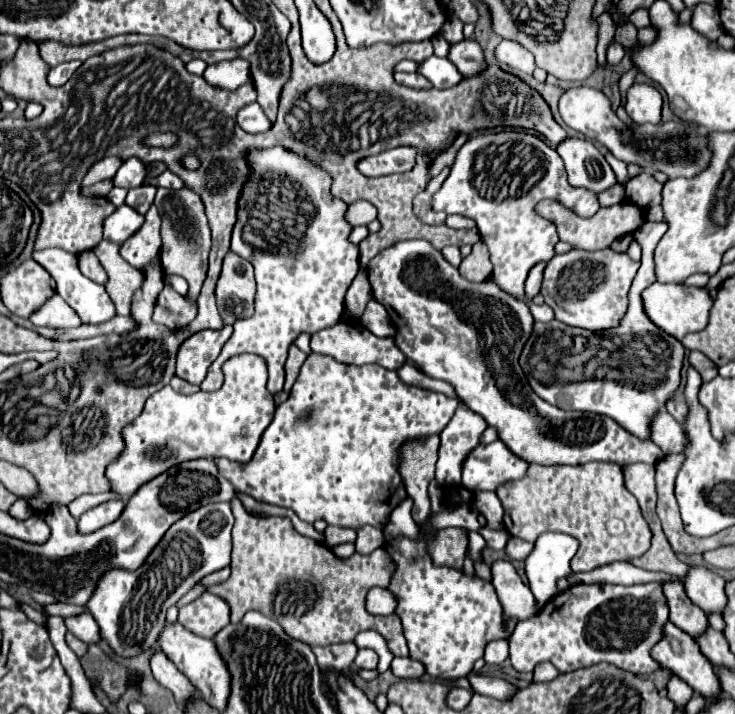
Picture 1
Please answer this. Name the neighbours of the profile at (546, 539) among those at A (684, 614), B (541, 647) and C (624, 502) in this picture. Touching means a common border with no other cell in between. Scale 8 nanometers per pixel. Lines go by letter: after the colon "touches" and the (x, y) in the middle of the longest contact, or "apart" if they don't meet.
A: apart
B: touches (549, 600)
C: touches (569, 535)

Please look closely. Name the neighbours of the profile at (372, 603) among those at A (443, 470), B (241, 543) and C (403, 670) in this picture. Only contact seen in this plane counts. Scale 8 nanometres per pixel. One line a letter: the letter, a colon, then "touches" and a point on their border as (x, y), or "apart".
A: apart
B: touches (365, 602)
C: apart

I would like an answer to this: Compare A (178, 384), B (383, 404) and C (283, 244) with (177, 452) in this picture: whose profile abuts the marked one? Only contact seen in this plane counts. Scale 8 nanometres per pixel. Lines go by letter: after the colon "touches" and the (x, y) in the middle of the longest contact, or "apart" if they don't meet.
A: touches (184, 393)
B: touches (257, 444)
C: touches (236, 355)

